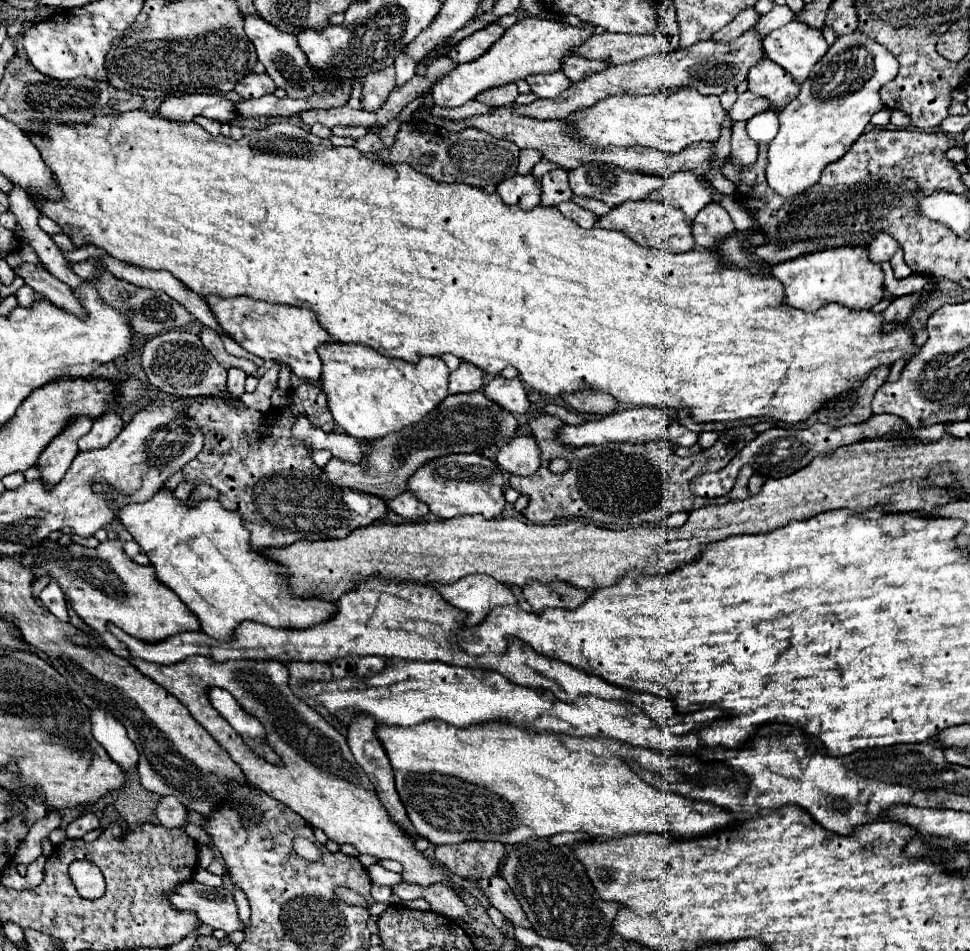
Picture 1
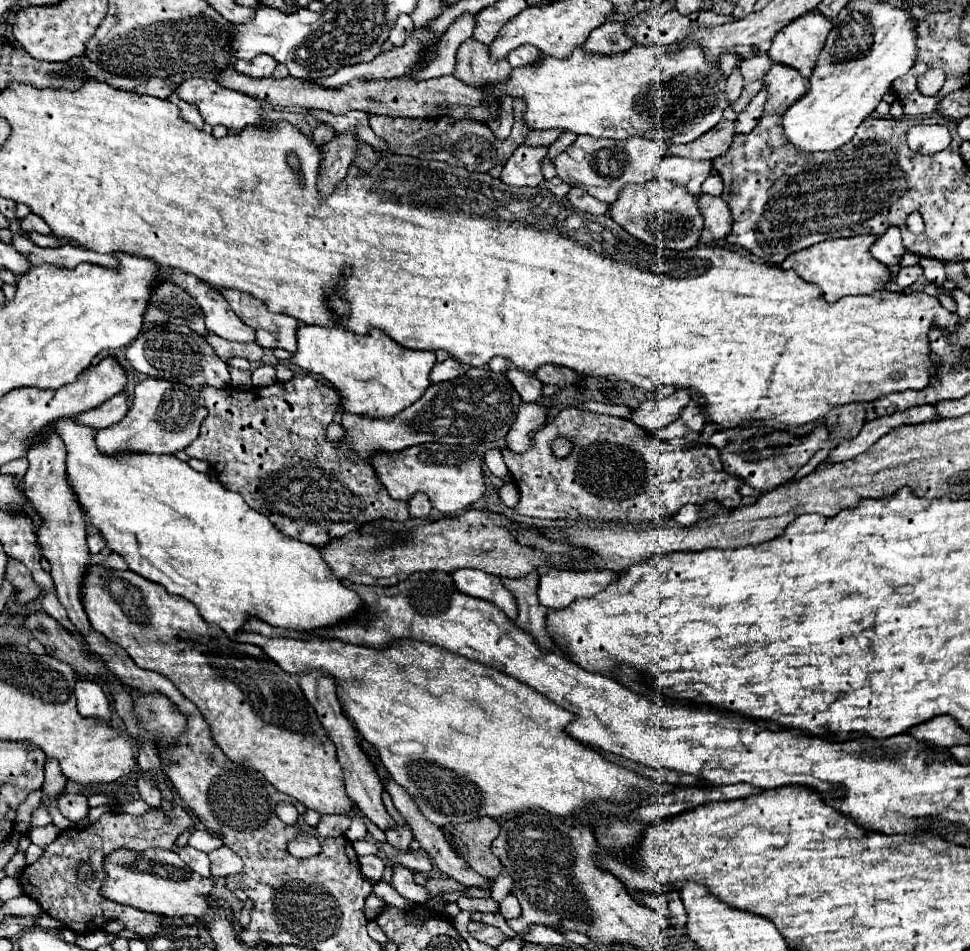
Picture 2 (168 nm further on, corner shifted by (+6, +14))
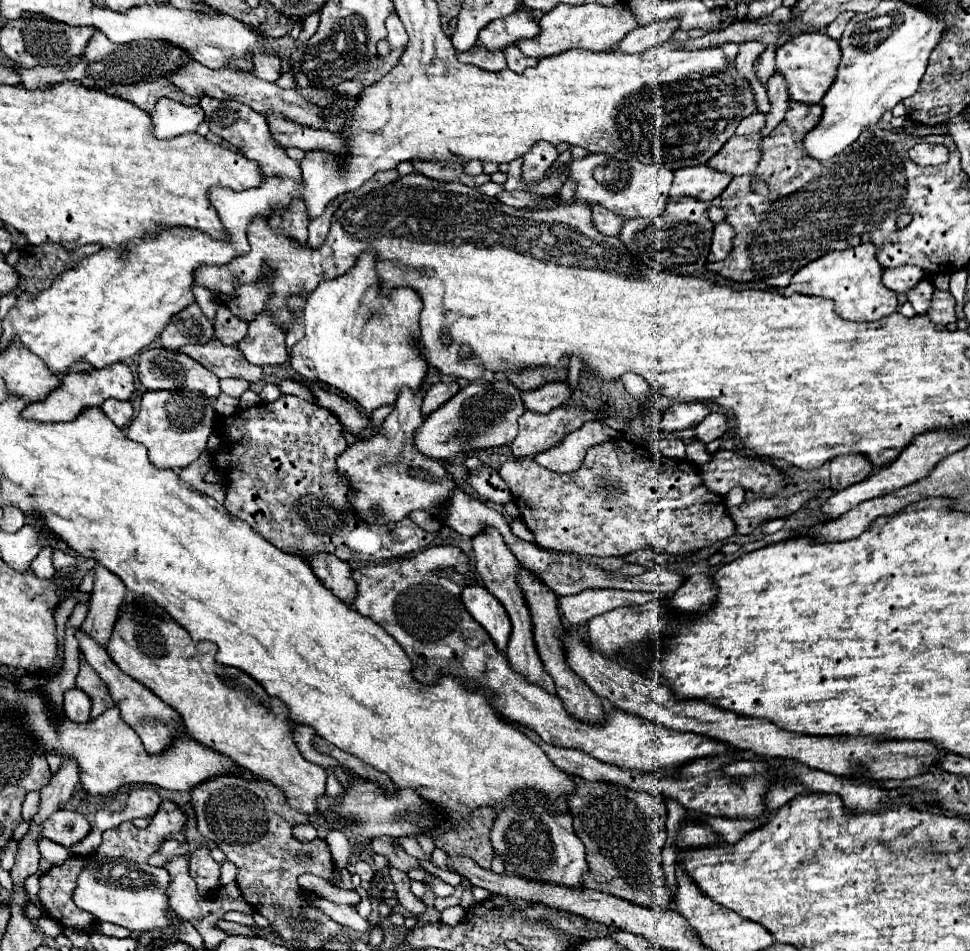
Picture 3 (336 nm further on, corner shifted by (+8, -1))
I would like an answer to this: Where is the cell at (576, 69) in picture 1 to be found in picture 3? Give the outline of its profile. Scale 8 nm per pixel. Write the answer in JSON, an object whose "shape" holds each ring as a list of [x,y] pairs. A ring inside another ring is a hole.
{"shape":[[[670,18],[670,20],[654,20],[648,26],[638,26],[636,30],[632,30],[620,44],[618,50],[628,52],[628,54],[640,54],[648,48],[654,48],[658,44],[664,44],[672,38],[674,30],[680,28],[680,20],[678,18]]]}

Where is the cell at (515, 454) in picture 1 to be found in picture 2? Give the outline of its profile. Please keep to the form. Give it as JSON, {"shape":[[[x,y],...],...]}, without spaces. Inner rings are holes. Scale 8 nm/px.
{"shape":[[[522,403],[518,409],[518,417],[506,435],[506,447],[514,453],[524,453],[524,451],[532,449],[532,445],[534,445],[532,433],[544,425],[546,413],[548,413],[548,409],[542,405]]]}

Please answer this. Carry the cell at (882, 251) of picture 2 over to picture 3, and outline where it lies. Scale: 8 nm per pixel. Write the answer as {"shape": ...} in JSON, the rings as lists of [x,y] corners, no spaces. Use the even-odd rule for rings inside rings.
{"shape":[[[900,266],[900,268],[892,268],[892,270],[884,270],[884,286],[898,292],[898,294],[906,294],[912,288],[916,288],[916,284],[920,280],[926,280],[930,274],[918,266]]]}

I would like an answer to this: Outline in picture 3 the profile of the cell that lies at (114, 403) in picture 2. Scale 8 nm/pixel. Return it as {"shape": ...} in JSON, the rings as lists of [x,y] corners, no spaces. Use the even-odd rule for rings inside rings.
{"shape":[[[108,398],[100,408],[118,428],[124,428],[132,420],[132,412],[134,412],[130,402],[120,402],[116,398]]]}

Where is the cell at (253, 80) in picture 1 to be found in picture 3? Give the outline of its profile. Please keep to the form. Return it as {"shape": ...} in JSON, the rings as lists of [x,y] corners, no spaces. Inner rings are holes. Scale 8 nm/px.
{"shape":[[[254,56],[254,72],[252,76],[276,82],[280,76],[280,60],[276,56]]]}

